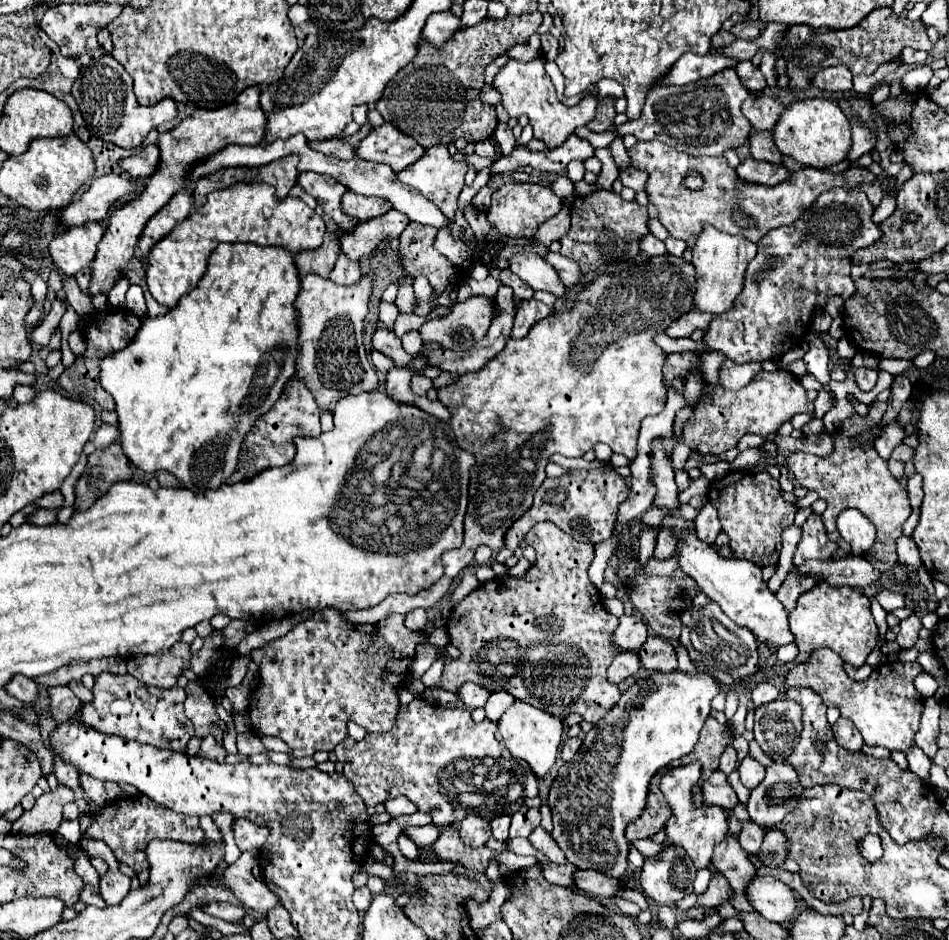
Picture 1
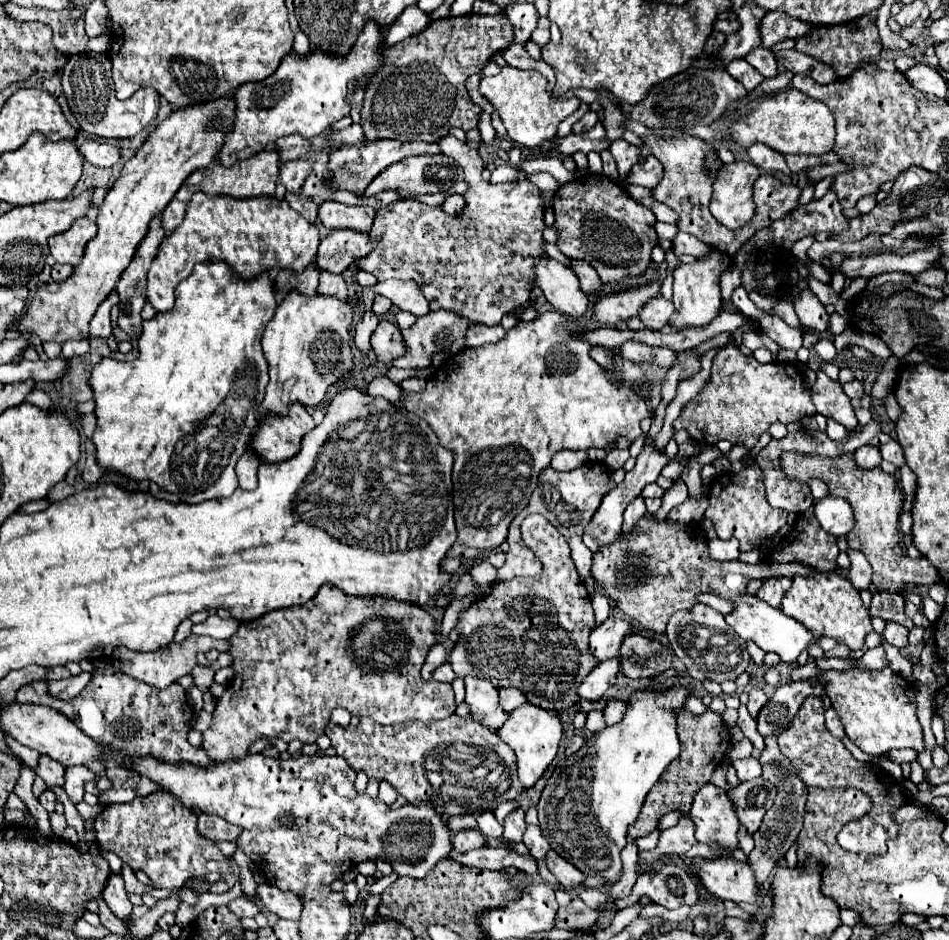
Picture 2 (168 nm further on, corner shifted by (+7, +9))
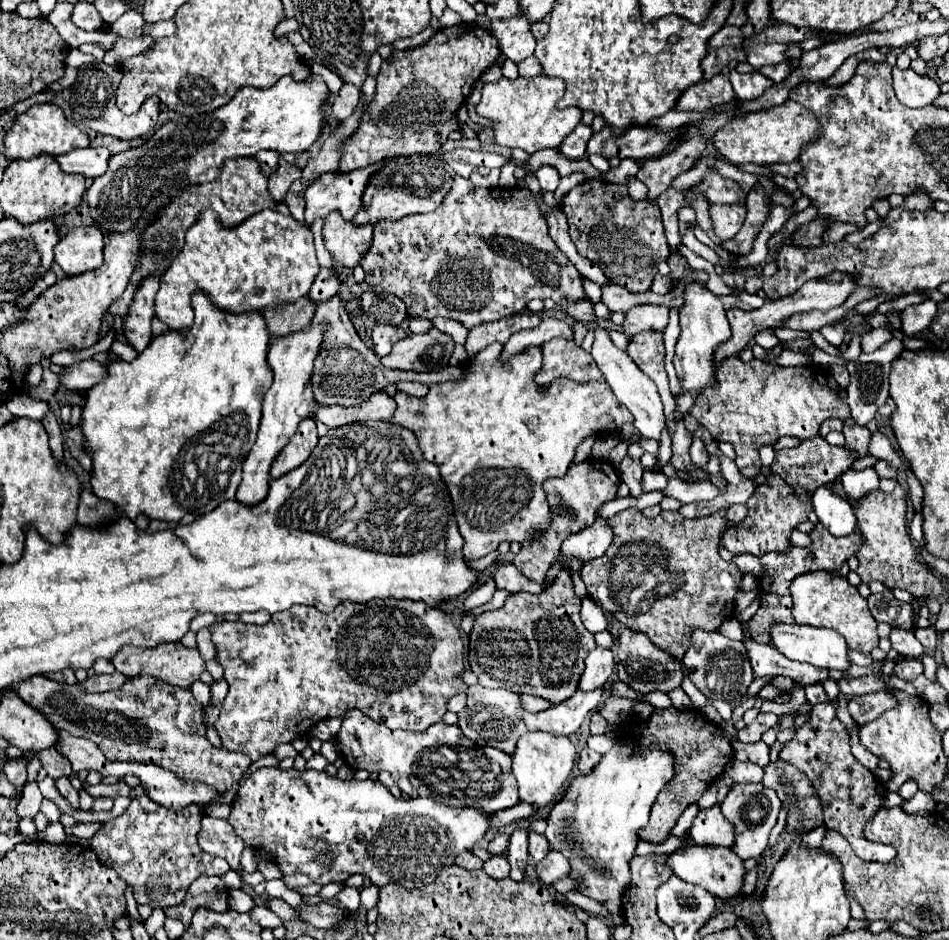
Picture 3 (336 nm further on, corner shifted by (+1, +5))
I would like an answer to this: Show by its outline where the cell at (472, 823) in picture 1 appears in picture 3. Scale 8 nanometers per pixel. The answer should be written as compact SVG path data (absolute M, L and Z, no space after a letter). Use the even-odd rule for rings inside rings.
M463 851L463 853L457 855L455 865L465 867L465 869L481 869L483 867L483 861L477 855L473 855L471 851Z

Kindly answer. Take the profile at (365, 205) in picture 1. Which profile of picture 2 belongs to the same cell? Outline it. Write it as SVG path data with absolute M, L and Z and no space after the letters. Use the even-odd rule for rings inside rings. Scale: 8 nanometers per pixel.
M325 201L319 205L319 221L327 229L353 229L369 231L375 219L375 209L367 205L349 207L337 201Z

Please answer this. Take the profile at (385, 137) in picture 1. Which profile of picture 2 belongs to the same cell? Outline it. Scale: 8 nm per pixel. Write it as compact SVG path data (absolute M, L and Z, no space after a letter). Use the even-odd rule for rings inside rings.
M381 139L381 143L359 143L351 147L341 147L329 159L329 171L333 173L329 187L363 195L365 187L389 165L413 155L437 155L437 153L441 153L437 143L401 143L401 141L389 141L389 139Z

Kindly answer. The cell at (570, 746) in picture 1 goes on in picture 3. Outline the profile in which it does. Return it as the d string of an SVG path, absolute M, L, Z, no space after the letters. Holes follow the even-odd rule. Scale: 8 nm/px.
M585 747L585 749L581 749L581 753L579 753L577 767L579 767L579 771L581 771L581 773L587 773L587 771L591 771L591 769L599 763L599 759L601 759L601 755L599 755L597 751L593 751L593 749Z

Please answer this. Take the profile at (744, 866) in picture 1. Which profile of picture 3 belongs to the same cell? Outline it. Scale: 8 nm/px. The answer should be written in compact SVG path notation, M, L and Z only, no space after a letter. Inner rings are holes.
M719 805L701 809L697 813L697 817L693 819L689 835L699 845L731 847L731 843L735 841L735 831L733 831L731 823L727 823L727 819L723 819Z

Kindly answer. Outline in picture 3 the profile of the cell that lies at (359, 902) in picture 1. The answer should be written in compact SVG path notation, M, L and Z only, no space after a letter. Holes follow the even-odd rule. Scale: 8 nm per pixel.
M345 887L345 889L337 895L337 901L339 901L343 907L347 907L349 911L357 911L357 909L359 909L359 903L361 903L359 891L357 891L355 887Z

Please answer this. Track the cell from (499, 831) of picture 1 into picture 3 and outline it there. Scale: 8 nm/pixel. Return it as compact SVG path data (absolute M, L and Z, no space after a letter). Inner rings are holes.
M497 833L497 835L489 841L487 849L489 849L493 855L497 855L497 853L501 853L501 851L507 847L507 843L509 843L509 835L505 835L505 833Z

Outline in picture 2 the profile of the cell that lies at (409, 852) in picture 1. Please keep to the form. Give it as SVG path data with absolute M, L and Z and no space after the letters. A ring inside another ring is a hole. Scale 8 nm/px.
M391 873L388 876L380 878L380 880L376 880L369 889L370 895L381 894L391 883L394 883L398 879L397 874Z

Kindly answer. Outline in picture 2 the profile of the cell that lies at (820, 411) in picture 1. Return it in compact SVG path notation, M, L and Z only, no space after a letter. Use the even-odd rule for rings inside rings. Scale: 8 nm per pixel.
M817 371L817 381L811 387L811 399L817 407L817 413L845 425L849 431L857 427L857 417L849 397L843 393L841 383L829 379L825 371Z

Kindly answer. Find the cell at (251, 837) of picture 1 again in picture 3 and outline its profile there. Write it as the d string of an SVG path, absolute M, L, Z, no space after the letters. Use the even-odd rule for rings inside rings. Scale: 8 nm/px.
M205 815L199 829L199 847L215 857L223 857L231 869L239 869L239 857L243 851L243 839L239 839L227 819L217 819Z

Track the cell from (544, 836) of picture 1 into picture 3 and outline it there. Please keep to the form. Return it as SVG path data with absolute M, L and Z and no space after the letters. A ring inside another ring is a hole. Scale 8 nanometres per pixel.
M529 831L529 855L533 857L533 861L539 863L547 853L549 853L549 843L547 843L545 835Z

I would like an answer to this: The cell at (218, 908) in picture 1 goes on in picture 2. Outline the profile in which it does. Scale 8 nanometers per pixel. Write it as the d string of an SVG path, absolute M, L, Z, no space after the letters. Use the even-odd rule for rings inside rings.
M239 897L239 899L231 901L231 903L229 903L229 909L231 909L237 917L241 917L241 919L245 919L245 917L255 917L255 915L261 913L261 909L259 909L253 901L249 901L247 897Z

